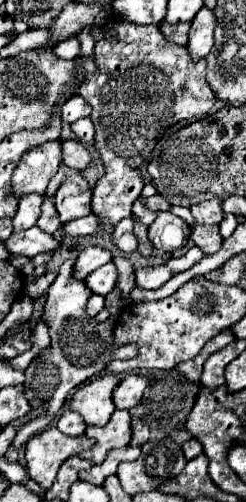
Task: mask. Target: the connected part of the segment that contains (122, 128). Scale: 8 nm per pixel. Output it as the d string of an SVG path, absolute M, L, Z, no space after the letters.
M108 16L104 28L108 28L112 36L96 44L98 70L86 78L86 82L82 84L82 92L84 100L92 106L90 118L96 128L96 150L102 154L102 162L106 166L104 180L100 180L94 188L92 212L100 220L116 226L124 216L132 214L132 204L144 188L138 166L148 158L148 154L156 148L158 140L170 126L182 120L206 116L214 106L216 96L206 84L206 60L190 60L186 46L168 42L158 26L138 26L130 20L116 20L116 16Z

